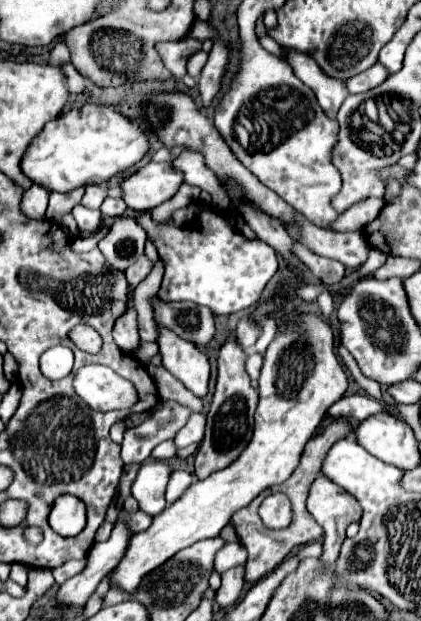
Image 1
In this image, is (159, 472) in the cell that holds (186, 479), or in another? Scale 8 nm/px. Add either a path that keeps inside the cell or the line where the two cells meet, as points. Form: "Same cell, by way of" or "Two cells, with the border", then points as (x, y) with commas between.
Two cells, with the border (167, 505), (165, 499), (165, 491), (167, 485), (169, 484), (169, 479), (173, 470)

